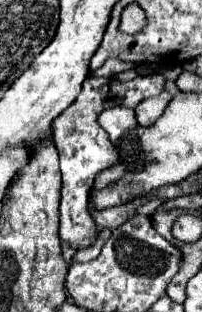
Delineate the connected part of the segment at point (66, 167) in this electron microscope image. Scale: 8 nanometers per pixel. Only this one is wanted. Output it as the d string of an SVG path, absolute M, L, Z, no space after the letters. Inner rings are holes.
M163 74L139 76L131 82L115 82L115 80L109 82L109 78L89 76L83 82L82 90L75 98L75 102L53 120L53 138L55 138L57 152L59 152L61 178L63 178L61 206L59 206L59 238L69 248L73 250L89 248L93 240L97 238L97 224L87 210L87 196L89 196L93 178L101 170L117 164L117 158L119 158L119 154L115 154L115 148L107 132L103 132L103 128L99 126L97 116L105 108L111 108L115 104L137 106L143 98L161 94L163 84L165 84Z

